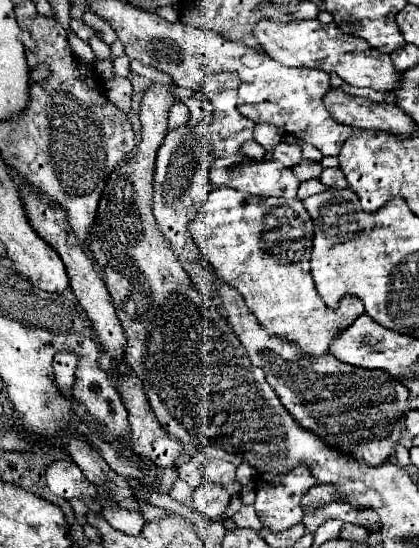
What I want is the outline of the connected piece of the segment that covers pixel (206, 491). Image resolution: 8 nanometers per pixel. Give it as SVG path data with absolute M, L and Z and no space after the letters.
M205 481L201 483L197 489L195 489L195 495L193 495L193 503L197 507L197 511L209 519L219 519L219 517L225 517L227 513L227 507L229 507L229 493L227 489L221 485L211 485L211 481Z

